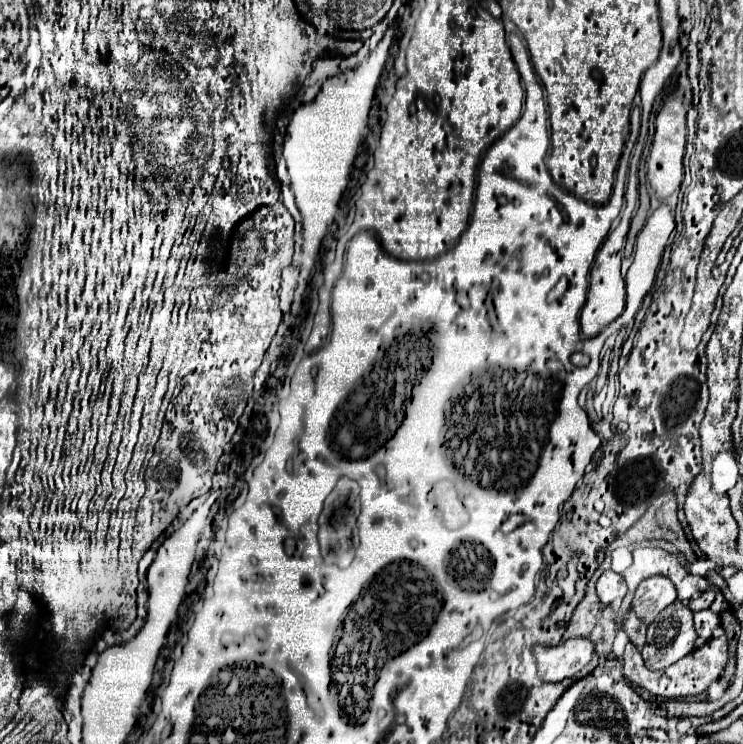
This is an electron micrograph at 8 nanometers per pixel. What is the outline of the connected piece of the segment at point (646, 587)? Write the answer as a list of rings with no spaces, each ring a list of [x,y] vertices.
[[[654,575],[644,579],[638,589],[636,595],[632,599],[632,611],[644,621],[644,623],[652,623],[654,617],[668,607],[670,603],[676,601],[676,587],[668,577],[662,575]]]

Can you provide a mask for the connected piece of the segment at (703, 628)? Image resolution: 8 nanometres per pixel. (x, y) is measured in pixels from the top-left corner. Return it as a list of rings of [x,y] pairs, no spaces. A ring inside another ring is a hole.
[[[704,609],[704,611],[694,613],[694,625],[696,625],[698,637],[704,639],[704,641],[708,641],[712,637],[714,627],[720,625],[720,617],[716,613],[712,613],[710,609]]]

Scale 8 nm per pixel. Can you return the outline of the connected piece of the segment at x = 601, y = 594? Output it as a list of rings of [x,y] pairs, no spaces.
[[[604,571],[596,583],[598,599],[604,605],[610,605],[614,599],[622,599],[626,593],[626,581],[614,573],[614,571]]]

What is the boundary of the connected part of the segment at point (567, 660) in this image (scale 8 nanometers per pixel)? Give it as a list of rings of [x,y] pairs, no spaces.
[[[572,637],[556,647],[538,645],[534,649],[540,675],[542,669],[546,669],[546,675],[552,675],[552,669],[556,669],[556,675],[562,673],[560,679],[576,675],[584,665],[590,663],[592,653],[594,653],[594,643],[588,637]]]

